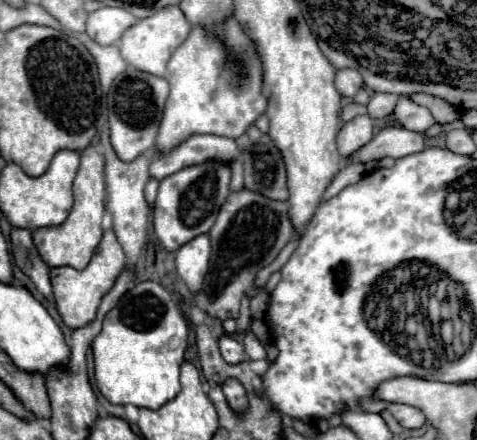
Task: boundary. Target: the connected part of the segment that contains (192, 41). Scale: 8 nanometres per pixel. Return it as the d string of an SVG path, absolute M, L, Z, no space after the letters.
M235 18L227 20L219 32L207 32L201 26L191 28L189 38L173 52L169 64L169 86L171 94L167 98L167 108L159 126L157 152L171 152L175 144L187 140L193 134L215 134L227 138L239 138L267 108L267 98L261 94L261 60L251 38L243 32Z

